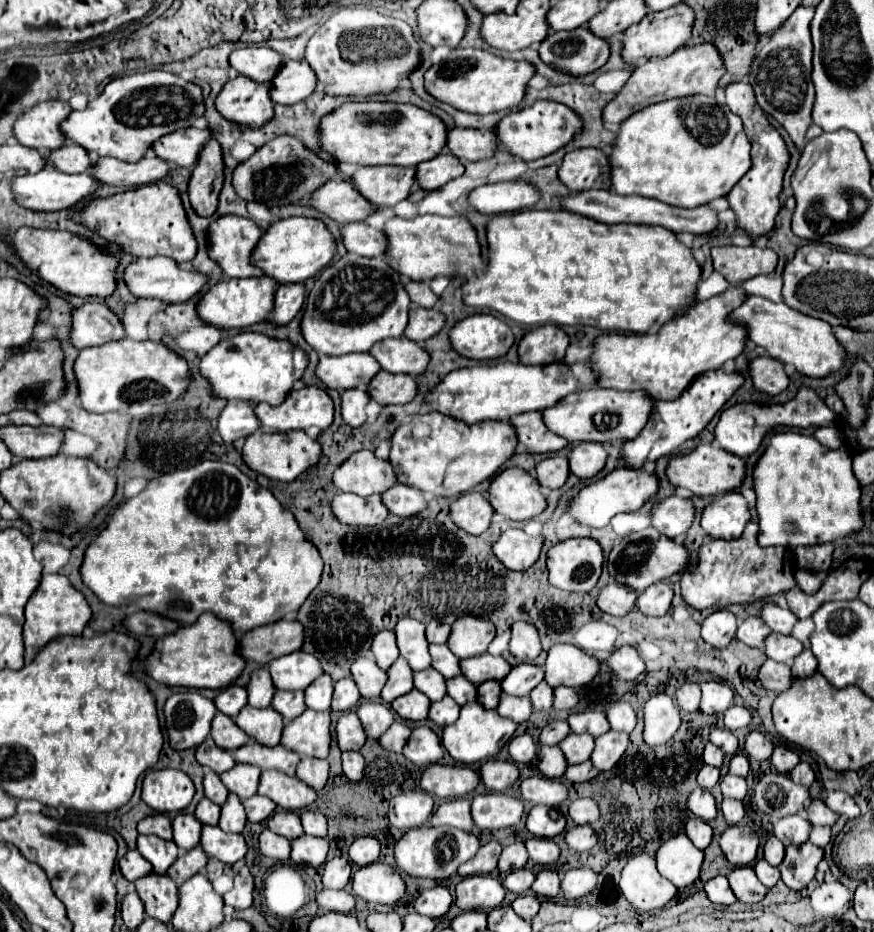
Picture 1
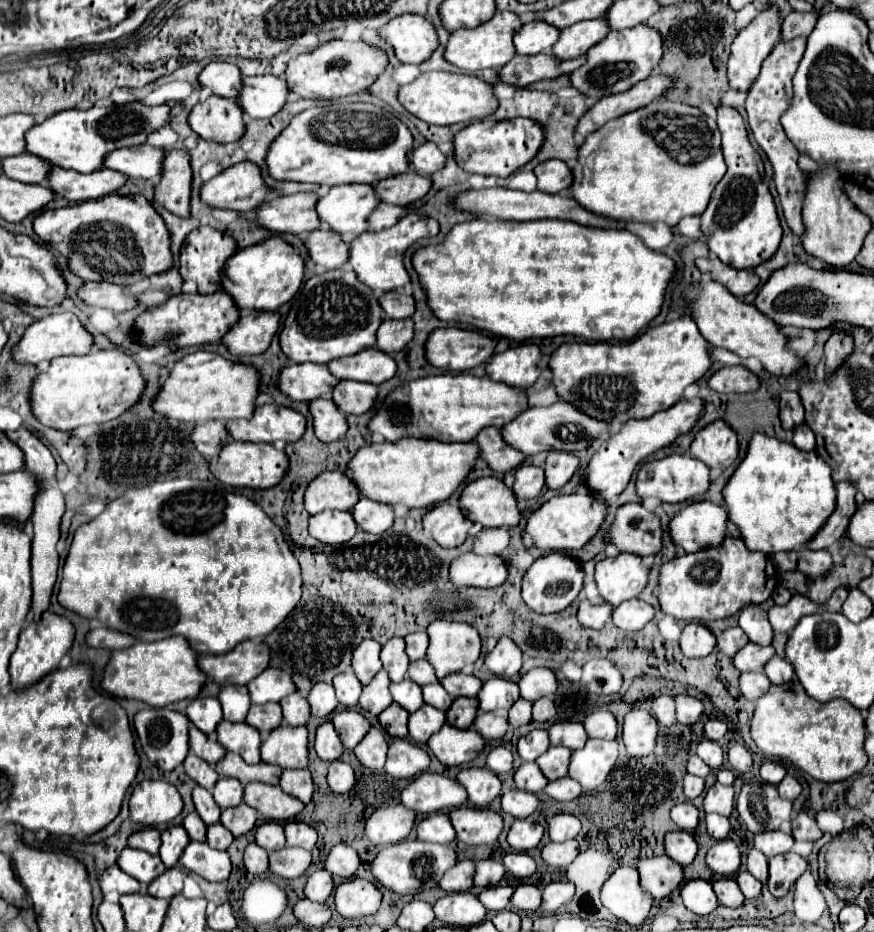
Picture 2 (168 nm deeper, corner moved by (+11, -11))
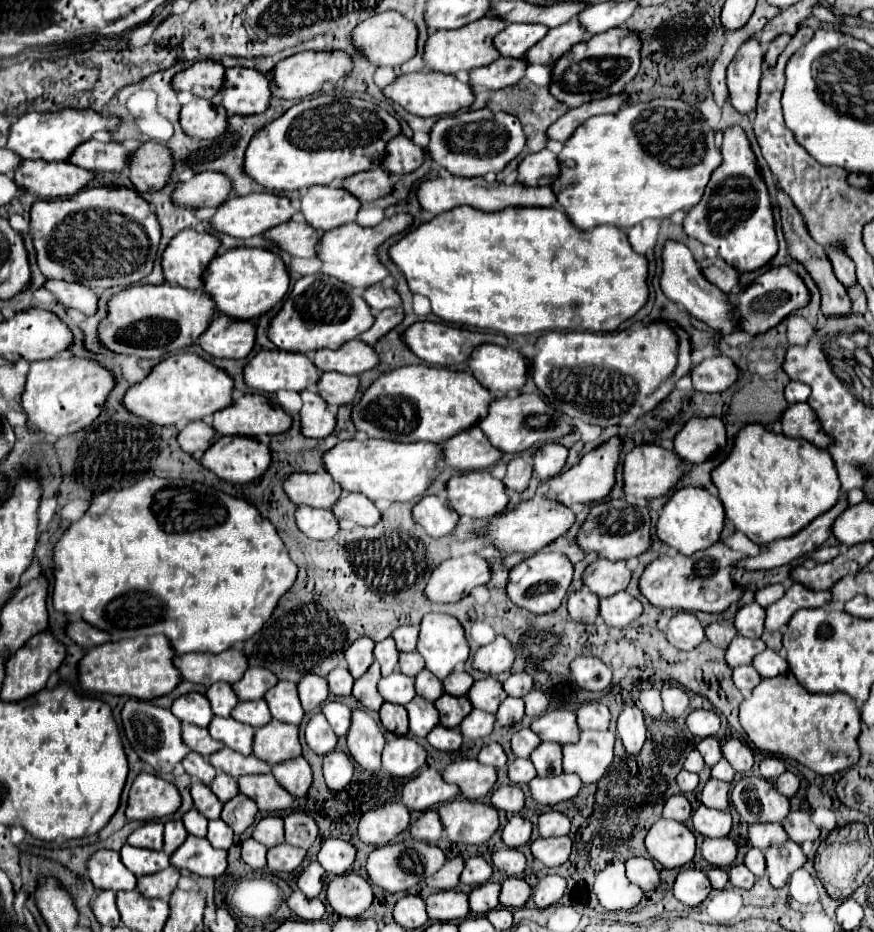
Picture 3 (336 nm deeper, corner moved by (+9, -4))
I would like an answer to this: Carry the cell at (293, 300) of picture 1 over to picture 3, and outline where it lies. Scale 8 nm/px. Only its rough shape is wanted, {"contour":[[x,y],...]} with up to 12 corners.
{"contour":[[220,314],[198,344],[216,358],[246,358],[256,322]]}

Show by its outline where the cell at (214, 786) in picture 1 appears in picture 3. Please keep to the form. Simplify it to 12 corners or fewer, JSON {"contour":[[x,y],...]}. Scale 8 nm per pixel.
{"contour":[[202,782],[192,784],[198,812],[220,818],[222,802]]}

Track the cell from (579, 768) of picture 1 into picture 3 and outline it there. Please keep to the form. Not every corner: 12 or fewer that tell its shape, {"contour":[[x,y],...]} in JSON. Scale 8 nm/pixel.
{"contour":[[576,774],[534,778],[536,802],[558,804],[582,788]]}

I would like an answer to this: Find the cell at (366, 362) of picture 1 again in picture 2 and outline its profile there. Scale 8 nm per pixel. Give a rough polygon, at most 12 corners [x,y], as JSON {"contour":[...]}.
{"contour":[[292,363],[278,391],[294,401],[330,397],[326,365]]}

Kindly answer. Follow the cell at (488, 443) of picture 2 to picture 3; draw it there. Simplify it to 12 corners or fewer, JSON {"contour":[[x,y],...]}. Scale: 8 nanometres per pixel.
{"contour":[[478,426],[450,438],[444,462],[460,472],[484,470],[504,456]]}

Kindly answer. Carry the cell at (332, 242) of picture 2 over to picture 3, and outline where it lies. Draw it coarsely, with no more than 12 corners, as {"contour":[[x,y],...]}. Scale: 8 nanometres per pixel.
{"contour":[[284,222],[266,232],[292,256],[318,256],[324,232],[308,222]]}

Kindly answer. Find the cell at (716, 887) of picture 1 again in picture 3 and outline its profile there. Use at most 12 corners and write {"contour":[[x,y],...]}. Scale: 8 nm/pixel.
{"contour":[[682,870],[674,896],[686,906],[702,904],[710,880],[702,870]]}

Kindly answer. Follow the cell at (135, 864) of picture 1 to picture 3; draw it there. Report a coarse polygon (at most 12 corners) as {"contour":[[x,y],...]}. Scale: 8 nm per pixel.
{"contour":[[98,850],[88,876],[102,890],[134,890],[136,876],[120,854]]}

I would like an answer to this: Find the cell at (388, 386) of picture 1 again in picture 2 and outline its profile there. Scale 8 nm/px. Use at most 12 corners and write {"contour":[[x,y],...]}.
{"contour":[[340,381],[332,401],[346,415],[372,411],[376,385]]}

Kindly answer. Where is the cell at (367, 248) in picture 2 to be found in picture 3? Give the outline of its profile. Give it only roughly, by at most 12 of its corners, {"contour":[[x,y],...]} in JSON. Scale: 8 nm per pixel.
{"contour":[[412,214],[378,226],[356,222],[326,232],[322,272],[368,288],[390,272],[378,248],[408,230]]}

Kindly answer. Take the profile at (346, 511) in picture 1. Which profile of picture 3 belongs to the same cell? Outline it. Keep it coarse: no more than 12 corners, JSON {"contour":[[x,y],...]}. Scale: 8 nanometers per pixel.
{"contour":[[298,506],[296,524],[308,538],[338,534],[332,510]]}

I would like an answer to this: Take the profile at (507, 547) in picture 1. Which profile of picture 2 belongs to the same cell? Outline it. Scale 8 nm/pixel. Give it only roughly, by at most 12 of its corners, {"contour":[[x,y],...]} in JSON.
{"contour":[[464,553],[450,563],[454,587],[498,587],[508,569],[498,555]]}

